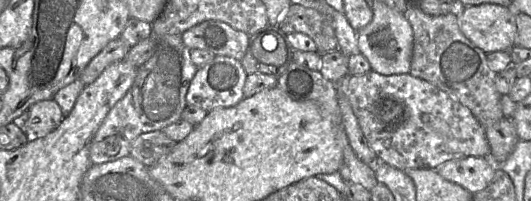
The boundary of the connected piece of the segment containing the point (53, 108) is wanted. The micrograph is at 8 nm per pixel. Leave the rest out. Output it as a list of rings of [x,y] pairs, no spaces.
[[[53,100],[39,101],[28,109],[27,126],[31,137],[44,137],[61,124],[64,115],[59,104]]]

